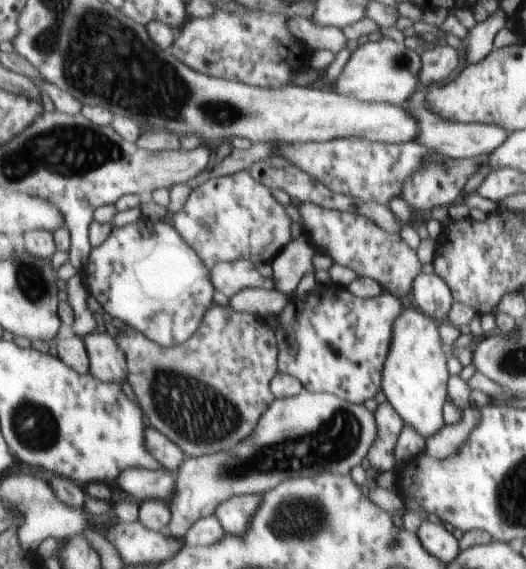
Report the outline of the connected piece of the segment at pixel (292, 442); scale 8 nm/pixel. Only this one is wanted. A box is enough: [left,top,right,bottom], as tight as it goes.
[167,390,377,545]

